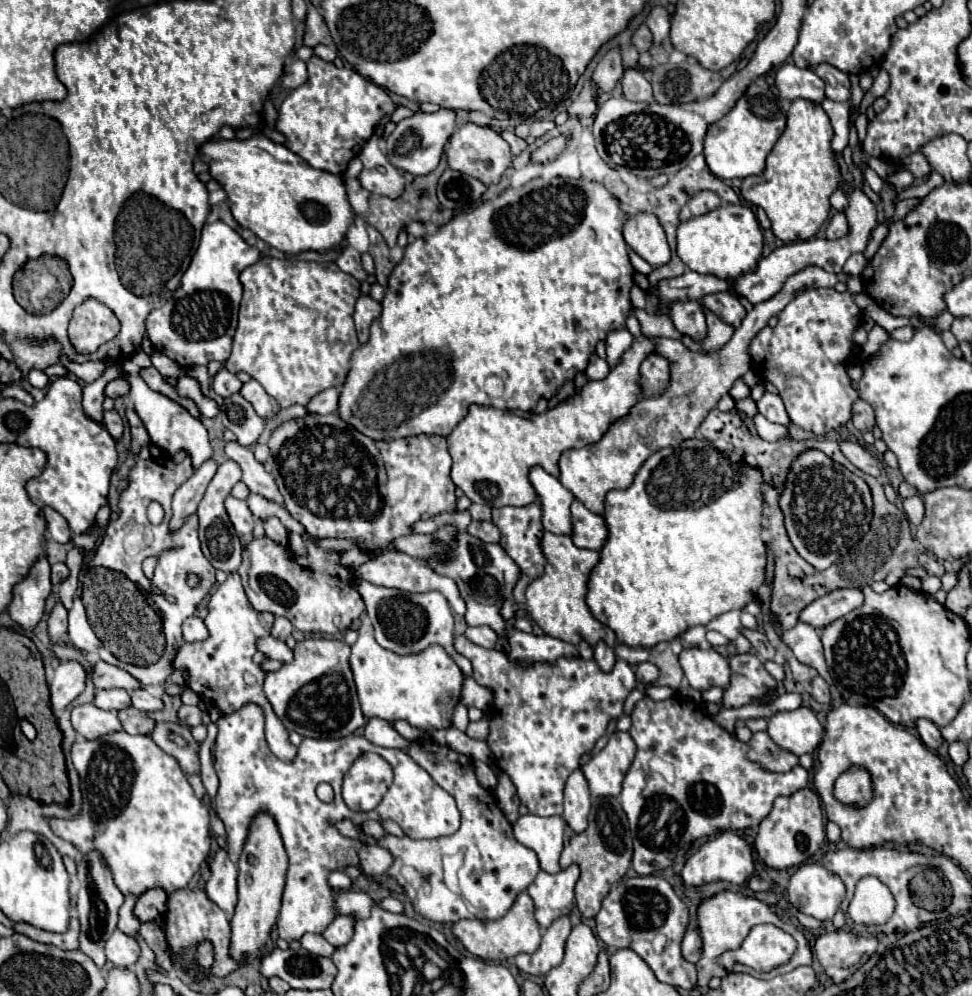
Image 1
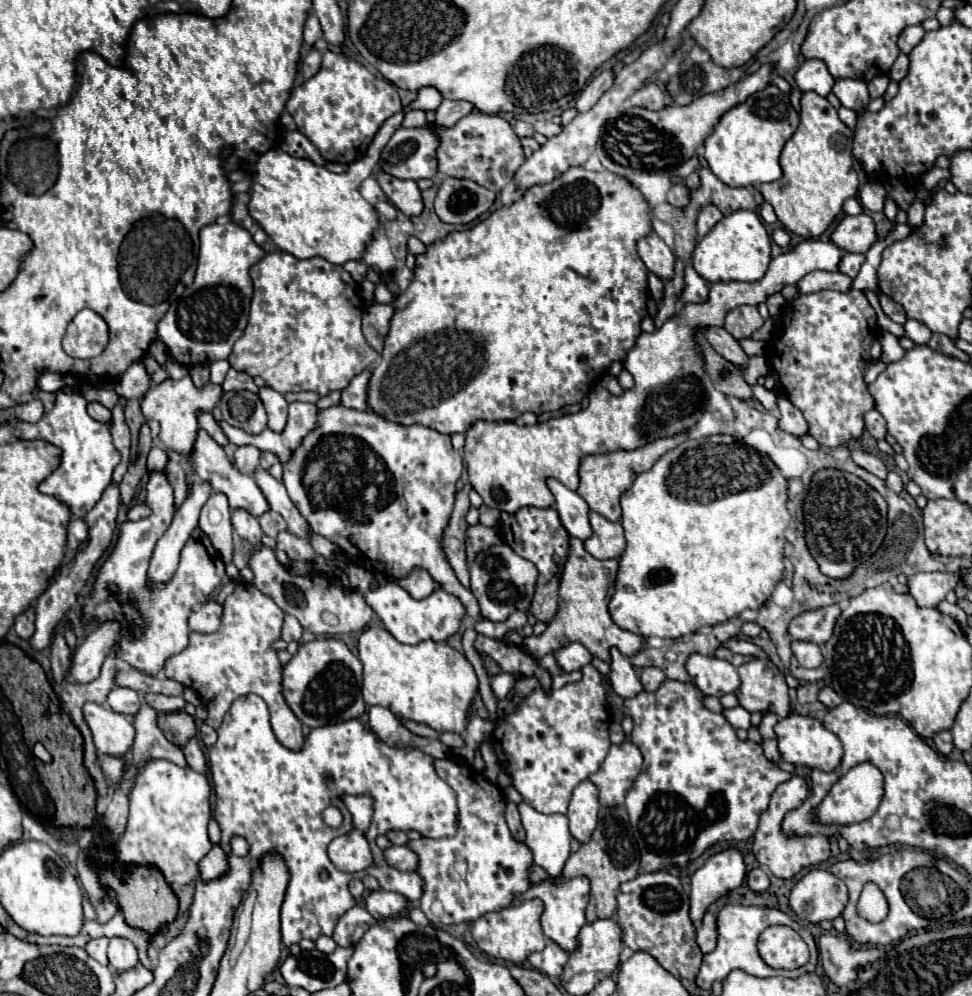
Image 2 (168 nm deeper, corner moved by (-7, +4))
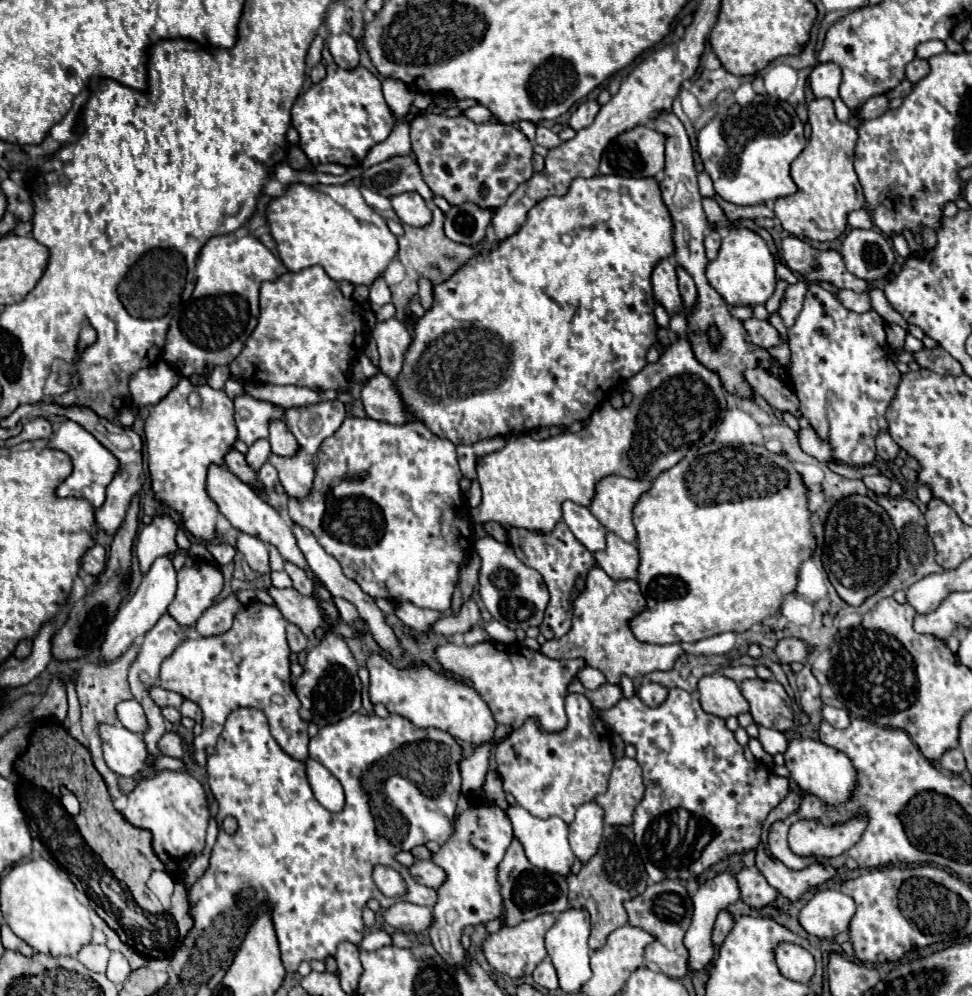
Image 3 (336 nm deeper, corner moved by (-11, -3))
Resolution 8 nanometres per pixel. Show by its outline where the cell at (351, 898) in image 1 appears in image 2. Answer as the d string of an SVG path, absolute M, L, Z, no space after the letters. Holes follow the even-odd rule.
M374 890L366 894L364 900L366 910L376 918L388 918L388 916L398 916L408 908L408 900L396 892L386 892L386 890Z

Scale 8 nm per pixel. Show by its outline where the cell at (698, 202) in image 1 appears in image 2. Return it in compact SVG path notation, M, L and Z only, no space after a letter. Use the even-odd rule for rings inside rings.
M706 204L700 208L698 212L698 238L702 238L724 214L720 214L720 208L714 206L714 204Z

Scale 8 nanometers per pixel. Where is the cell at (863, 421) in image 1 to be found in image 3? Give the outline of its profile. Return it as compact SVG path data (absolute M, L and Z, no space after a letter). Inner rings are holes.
M880 433L876 437L876 449L878 449L878 455L884 461L894 461L898 457L898 453L900 453L898 443L894 443L894 439L888 433Z

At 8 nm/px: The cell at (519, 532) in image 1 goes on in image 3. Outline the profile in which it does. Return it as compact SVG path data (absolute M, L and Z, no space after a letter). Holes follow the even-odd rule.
M560 521L550 535L536 535L526 529L508 529L508 543L524 565L536 569L542 575L542 579L550 591L550 603L548 603L544 621L540 625L540 633L546 639L560 639L572 627L574 593L578 593L578 583L580 581L584 583L588 569L592 569L592 565L596 565L594 553L584 549L584 545L580 545L580 541L576 541L576 537L572 537L572 533L568 533L568 525L564 525L564 521Z

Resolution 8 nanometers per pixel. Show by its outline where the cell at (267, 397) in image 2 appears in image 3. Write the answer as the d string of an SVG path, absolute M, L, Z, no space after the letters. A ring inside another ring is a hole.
M272 421L270 423L270 445L272 445L272 453L280 455L280 457L292 457L300 451L298 441L288 431L284 421Z

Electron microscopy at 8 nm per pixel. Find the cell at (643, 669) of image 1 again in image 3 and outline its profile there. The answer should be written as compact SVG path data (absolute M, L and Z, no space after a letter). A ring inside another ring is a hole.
M646 681L640 689L638 689L638 697L648 705L648 707L656 707L656 705L662 705L666 701L666 695L668 695L668 689L658 685L658 683L650 683Z

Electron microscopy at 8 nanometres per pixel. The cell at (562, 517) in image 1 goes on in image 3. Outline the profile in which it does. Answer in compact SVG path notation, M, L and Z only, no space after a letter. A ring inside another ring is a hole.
M566 501L562 505L564 511L564 523L570 527L574 537L592 553L604 549L606 545L606 527L598 523L598 519L588 511L588 507L576 505L572 501Z

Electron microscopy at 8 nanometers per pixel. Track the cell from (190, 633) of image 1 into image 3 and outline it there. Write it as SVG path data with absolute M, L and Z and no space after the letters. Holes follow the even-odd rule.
M230 595L226 599L222 599L220 603L214 603L212 607L208 607L202 617L196 621L196 631L202 637L212 637L212 635L222 635L232 627L236 609L240 609L242 603L238 601L236 595Z

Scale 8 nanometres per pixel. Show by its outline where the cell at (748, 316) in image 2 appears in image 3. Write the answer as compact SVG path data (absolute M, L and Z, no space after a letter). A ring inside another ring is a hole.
M752 317L752 319L744 321L744 329L746 329L748 341L758 347L770 349L770 347L780 345L780 335L768 321L760 321L760 319Z

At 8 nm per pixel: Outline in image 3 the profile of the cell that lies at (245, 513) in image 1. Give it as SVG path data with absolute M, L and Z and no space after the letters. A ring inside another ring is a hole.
M240 533L240 537L238 537L238 551L244 555L244 559L246 559L246 563L250 565L252 571L262 573L262 575L270 571L268 547L258 537Z

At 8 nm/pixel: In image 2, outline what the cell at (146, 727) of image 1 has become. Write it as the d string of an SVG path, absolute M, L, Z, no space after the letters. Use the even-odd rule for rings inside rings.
M184 710L170 712L170 714L158 714L158 726L164 732L164 736L176 746L184 746L194 734L198 734L194 716L190 716Z

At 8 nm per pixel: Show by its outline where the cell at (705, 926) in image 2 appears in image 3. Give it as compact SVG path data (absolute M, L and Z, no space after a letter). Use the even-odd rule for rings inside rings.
M720 911L718 919L716 919L716 925L714 925L714 933L712 933L712 943L714 945L720 945L726 935L732 931L732 925L734 925L734 917L730 911Z

